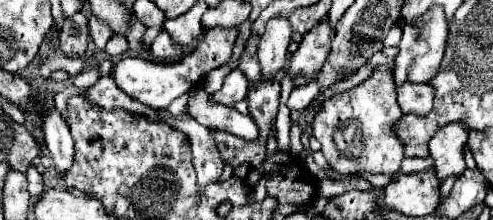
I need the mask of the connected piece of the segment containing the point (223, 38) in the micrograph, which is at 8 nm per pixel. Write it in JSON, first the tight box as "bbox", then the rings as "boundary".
{"bbox":[112,26,238,110],"boundary":[[[214,26],[214,30],[204,32],[204,38],[200,40],[200,44],[182,60],[170,62],[170,64],[156,64],[156,62],[150,62],[144,58],[124,58],[114,66],[112,78],[134,100],[140,100],[142,104],[146,104],[154,110],[168,108],[168,104],[172,100],[176,100],[178,96],[182,96],[182,94],[190,92],[194,86],[198,86],[200,80],[210,70],[220,68],[230,60],[236,36],[238,36],[236,28],[234,30],[222,30],[222,26]]]}

